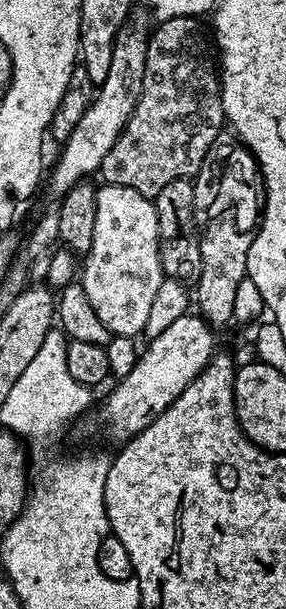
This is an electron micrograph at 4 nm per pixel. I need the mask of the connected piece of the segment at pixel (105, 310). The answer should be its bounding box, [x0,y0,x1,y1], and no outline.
[80,183,163,337]

